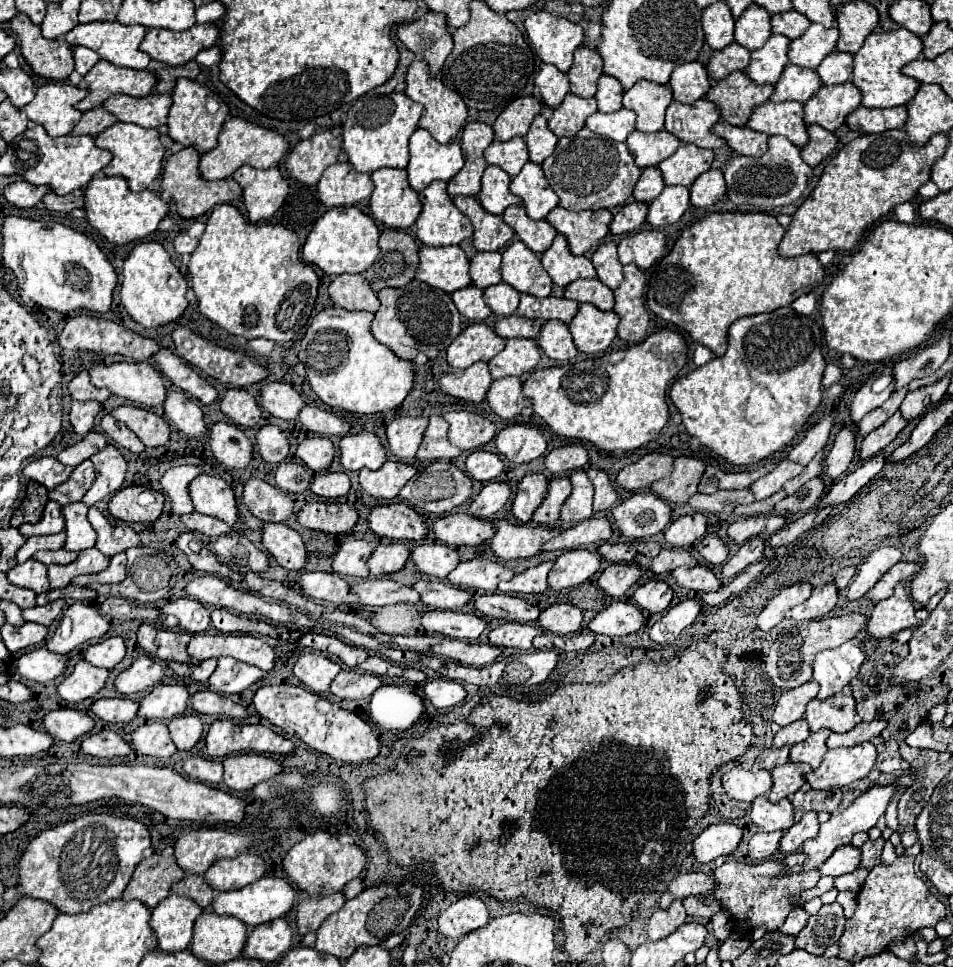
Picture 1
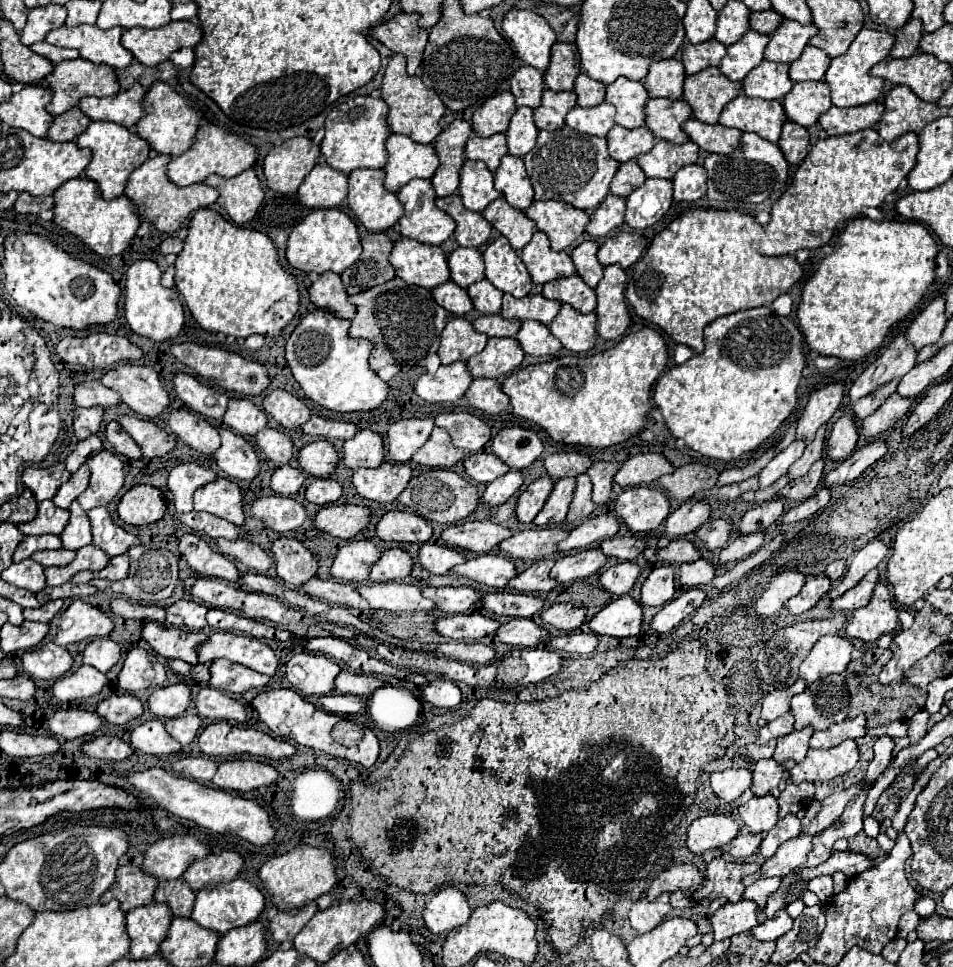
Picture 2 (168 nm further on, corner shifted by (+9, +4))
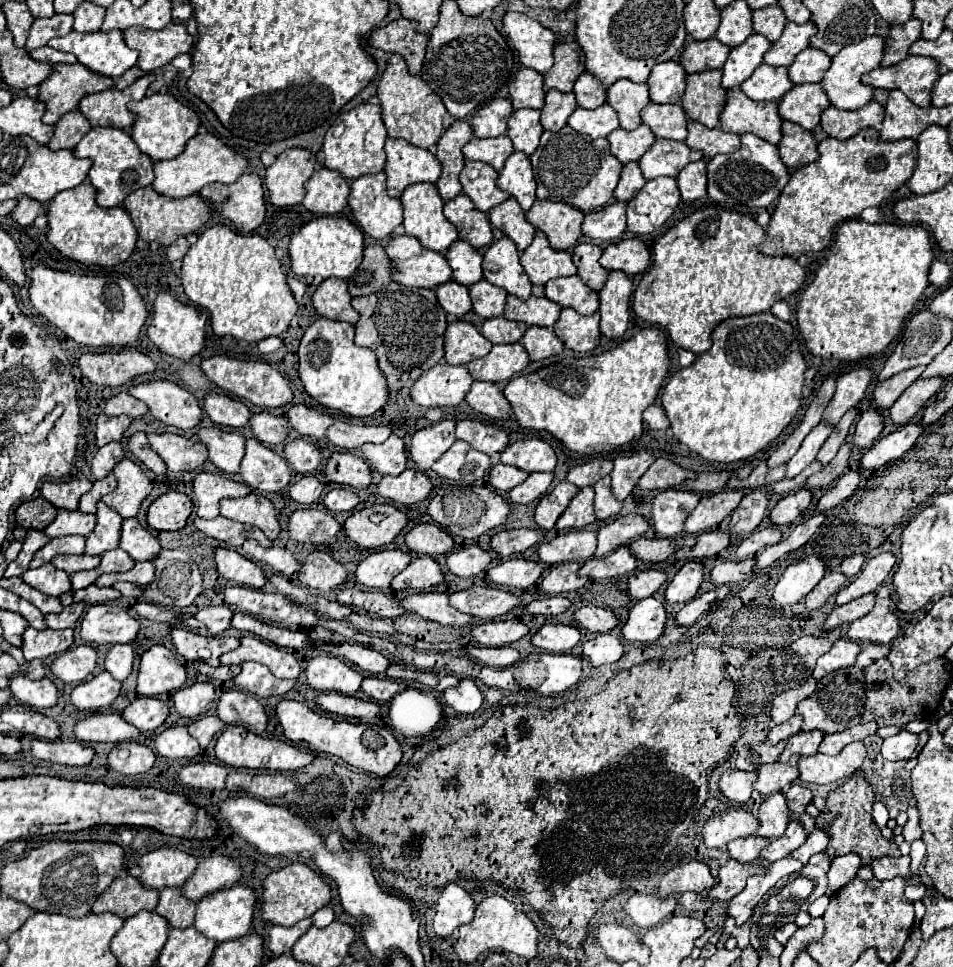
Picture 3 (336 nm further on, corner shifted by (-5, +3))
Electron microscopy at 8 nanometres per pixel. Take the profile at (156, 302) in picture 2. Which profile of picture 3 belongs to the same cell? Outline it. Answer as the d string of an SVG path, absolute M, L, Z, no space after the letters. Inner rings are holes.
M159 290L153 302L153 320L147 328L147 336L161 352L181 360L189 360L191 356L199 354L205 346L205 322L207 322L207 312L193 310L193 306L181 304L171 296L169 290Z

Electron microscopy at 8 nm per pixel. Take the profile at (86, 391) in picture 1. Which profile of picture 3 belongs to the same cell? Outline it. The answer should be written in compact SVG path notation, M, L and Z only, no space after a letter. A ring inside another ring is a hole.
M119 392L113 398L105 400L105 414L107 416L127 414L131 418L141 418L141 416L147 414L147 406L141 400L129 396L127 392Z

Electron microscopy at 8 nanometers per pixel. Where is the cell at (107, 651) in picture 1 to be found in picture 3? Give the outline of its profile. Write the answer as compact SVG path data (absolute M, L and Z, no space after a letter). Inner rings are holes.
M115 644L105 658L105 670L119 682L123 682L133 670L133 648L131 644Z

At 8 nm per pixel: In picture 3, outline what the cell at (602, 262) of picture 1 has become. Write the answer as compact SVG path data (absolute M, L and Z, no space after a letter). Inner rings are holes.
M581 242L573 248L573 262L579 268L581 280L597 292L603 288L603 284L607 282L607 276L609 276L609 270L603 270L603 266L599 264L601 254L603 254L603 248L599 248L591 242Z

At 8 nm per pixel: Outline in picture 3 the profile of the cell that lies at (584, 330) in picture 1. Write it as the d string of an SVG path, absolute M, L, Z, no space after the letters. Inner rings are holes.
M563 308L561 318L555 322L553 332L563 340L571 350L593 352L599 346L599 314L581 316L573 308Z

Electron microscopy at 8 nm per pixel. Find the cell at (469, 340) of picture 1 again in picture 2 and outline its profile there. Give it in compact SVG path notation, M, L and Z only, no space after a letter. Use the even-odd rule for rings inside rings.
M451 317L441 331L439 359L443 365L451 365L455 361L467 361L471 355L477 355L485 349L487 337L477 333L473 325L463 317Z

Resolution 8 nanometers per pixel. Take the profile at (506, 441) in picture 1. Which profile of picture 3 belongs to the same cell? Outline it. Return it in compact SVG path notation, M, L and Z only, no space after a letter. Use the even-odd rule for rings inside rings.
M525 438L509 444L501 452L501 462L517 466L525 472L553 472L557 464L557 456L545 440Z

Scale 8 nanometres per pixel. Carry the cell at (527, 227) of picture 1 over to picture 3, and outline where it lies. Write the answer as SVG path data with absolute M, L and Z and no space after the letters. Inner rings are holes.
M509 198L503 204L491 208L487 212L487 216L495 228L505 232L515 242L519 252L523 252L531 244L531 240L535 236L535 226L531 226L527 222L525 212L521 210L521 206L517 204L515 198Z

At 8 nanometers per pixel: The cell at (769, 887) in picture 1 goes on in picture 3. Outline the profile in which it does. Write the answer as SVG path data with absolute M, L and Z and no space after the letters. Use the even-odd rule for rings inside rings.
M729 858L727 864L719 868L717 884L709 890L709 896L715 898L715 900L729 902L733 896L743 892L745 880L749 876L751 876L751 864L743 864L743 862Z

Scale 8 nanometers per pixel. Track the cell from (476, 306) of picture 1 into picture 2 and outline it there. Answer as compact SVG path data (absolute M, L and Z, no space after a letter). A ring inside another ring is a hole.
M453 281L433 287L431 295L441 307L445 307L445 311L449 311L453 315L465 315L467 311L473 309L473 303L471 303L467 291L461 289L459 285L455 285Z

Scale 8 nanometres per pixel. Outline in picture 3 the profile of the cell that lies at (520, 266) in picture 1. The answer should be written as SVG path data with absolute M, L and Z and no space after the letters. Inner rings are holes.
M507 236L493 242L485 252L483 274L485 280L505 288L509 294L515 294L521 300L527 300L531 296L533 284L519 262L517 246Z

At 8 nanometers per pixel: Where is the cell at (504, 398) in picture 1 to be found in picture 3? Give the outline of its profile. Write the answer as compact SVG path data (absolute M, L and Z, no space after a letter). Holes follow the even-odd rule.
M475 382L465 400L475 412L491 418L503 418L511 412L511 404L493 382Z

